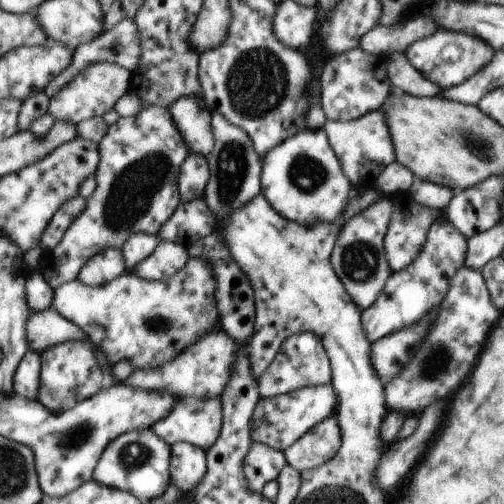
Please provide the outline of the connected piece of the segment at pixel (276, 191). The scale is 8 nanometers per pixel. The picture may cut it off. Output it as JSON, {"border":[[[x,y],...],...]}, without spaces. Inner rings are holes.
{"border":[[[324,128],[301,130],[268,150],[261,161],[261,193],[276,212],[296,220],[296,224],[334,224],[342,218],[354,187],[344,176]]]}

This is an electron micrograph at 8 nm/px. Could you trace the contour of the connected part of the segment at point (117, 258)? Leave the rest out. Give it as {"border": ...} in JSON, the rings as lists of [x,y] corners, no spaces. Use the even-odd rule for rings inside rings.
{"border":[[[106,248],[104,252],[92,256],[82,270],[78,278],[86,286],[102,286],[108,284],[127,272],[127,263],[120,248]]]}

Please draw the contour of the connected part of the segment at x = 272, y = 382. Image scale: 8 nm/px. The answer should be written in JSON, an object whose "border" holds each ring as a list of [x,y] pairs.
{"border":[[[303,332],[293,337],[288,337],[270,363],[267,370],[257,381],[259,385],[259,396],[261,398],[272,398],[284,395],[299,388],[313,386],[326,386],[332,382],[332,368],[326,349],[320,338],[312,332]]]}

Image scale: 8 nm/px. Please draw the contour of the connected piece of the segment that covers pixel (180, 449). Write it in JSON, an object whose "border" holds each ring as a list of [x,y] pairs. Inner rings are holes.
{"border":[[[176,442],[171,447],[172,480],[169,486],[176,486],[182,494],[196,491],[198,482],[201,486],[207,475],[207,452],[187,442]]]}

